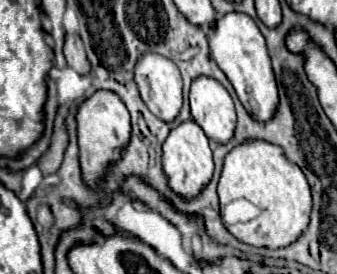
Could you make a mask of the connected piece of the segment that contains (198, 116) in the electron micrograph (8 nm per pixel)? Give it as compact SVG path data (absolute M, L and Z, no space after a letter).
M200 75L190 85L192 119L204 133L220 143L232 137L236 125L236 111L230 93L216 79Z

